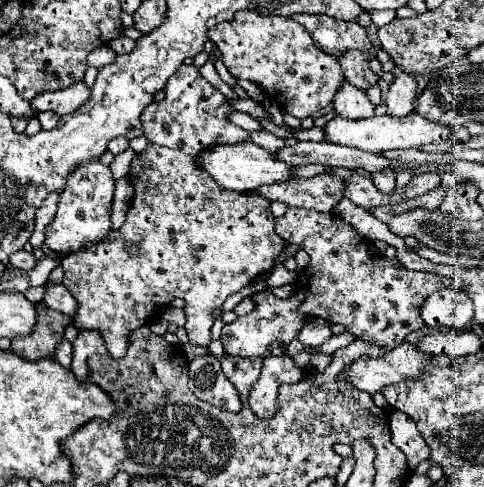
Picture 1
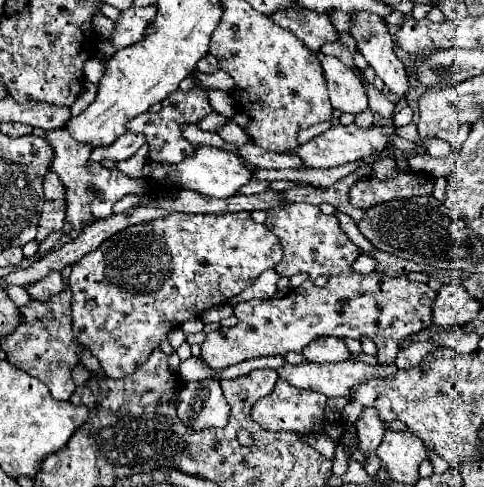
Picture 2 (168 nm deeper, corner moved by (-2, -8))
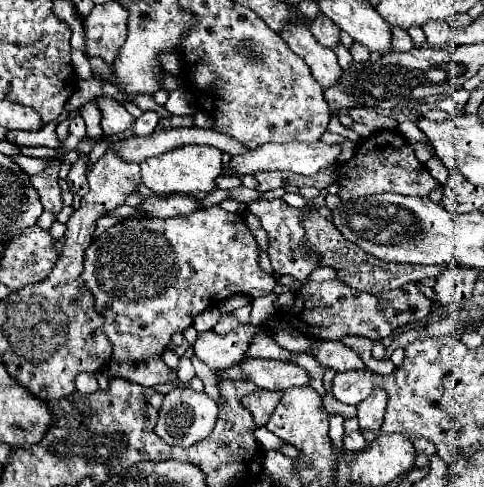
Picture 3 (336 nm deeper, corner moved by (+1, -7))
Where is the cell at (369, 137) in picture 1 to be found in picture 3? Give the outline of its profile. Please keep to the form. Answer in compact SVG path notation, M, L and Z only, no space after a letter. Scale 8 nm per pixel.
M317 141L317 143L285 143L285 145L273 145L273 143L267 143L267 145L261 145L257 149L253 149L251 153L245 153L245 155L237 155L237 157L231 157L231 169L225 171L225 175L229 173L237 173L237 175L255 175L257 171L291 171L291 173L297 173L297 175L315 175L317 171L337 163L341 155L341 145L339 143L325 143L325 141Z

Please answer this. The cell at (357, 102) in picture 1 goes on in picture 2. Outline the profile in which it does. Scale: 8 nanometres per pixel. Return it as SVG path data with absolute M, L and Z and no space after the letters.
M316 52L316 58L324 70L332 108L350 114L364 112L368 108L368 96L352 68L344 66L336 56L326 56L322 52Z

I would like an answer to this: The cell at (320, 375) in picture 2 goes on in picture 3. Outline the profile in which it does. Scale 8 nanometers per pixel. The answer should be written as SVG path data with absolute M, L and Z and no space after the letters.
M243 359L241 363L223 371L225 379L249 379L265 391L283 391L289 387L303 387L311 383L309 371L303 367L277 359Z

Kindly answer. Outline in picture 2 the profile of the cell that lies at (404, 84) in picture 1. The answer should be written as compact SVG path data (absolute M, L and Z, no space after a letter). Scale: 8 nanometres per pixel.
M354 12L350 16L350 34L360 54L374 68L376 76L400 98L406 96L410 82L404 64L394 54L394 40L386 22L372 12Z

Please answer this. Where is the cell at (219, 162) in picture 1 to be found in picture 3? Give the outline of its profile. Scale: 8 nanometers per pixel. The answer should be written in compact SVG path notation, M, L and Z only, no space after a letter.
M183 145L169 153L151 157L141 163L141 181L149 187L155 195L169 195L169 193L195 193L195 191L215 191L215 179L223 173L221 165L221 151L209 145Z

